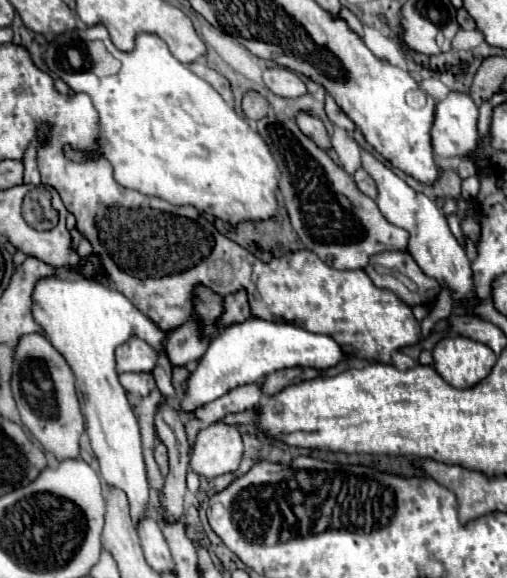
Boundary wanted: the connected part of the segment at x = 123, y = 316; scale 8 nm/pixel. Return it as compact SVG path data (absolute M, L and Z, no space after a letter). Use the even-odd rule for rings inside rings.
M43 278L35 286L33 316L43 326L49 342L63 354L71 366L77 388L85 398L87 436L93 456L99 464L99 476L105 486L123 490L129 498L131 518L135 524L147 518L149 484L141 454L141 434L135 412L127 400L125 388L117 380L113 352L119 344L139 336L157 352L163 350L165 334L141 314L121 292L109 290L89 278Z

